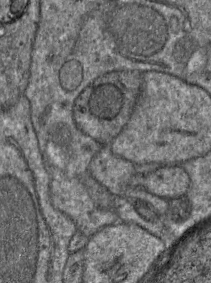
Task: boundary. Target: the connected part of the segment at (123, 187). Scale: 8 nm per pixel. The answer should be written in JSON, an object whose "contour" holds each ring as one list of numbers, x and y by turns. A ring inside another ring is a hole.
{"contour":[[110,144,103,145,102,149,95,155,89,165,89,172,114,196,124,196,132,201,143,201,149,204,158,216,165,216,169,206,169,200,155,196,147,190,135,190,129,186,130,178,136,174,135,164,116,156,112,153]]}

